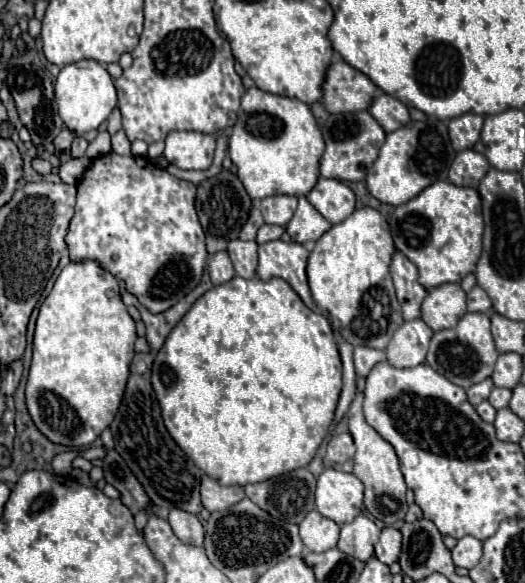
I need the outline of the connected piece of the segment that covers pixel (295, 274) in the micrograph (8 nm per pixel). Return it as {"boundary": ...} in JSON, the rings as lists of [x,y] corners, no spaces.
{"boundary":[[[273,240],[265,242],[259,246],[259,264],[257,264],[257,276],[261,280],[269,280],[273,276],[283,278],[285,282],[291,284],[291,288],[299,294],[299,298],[317,314],[323,314],[329,318],[327,312],[317,308],[313,304],[309,284],[307,284],[307,266],[309,250],[303,244],[297,242],[283,242],[283,240]]]}

